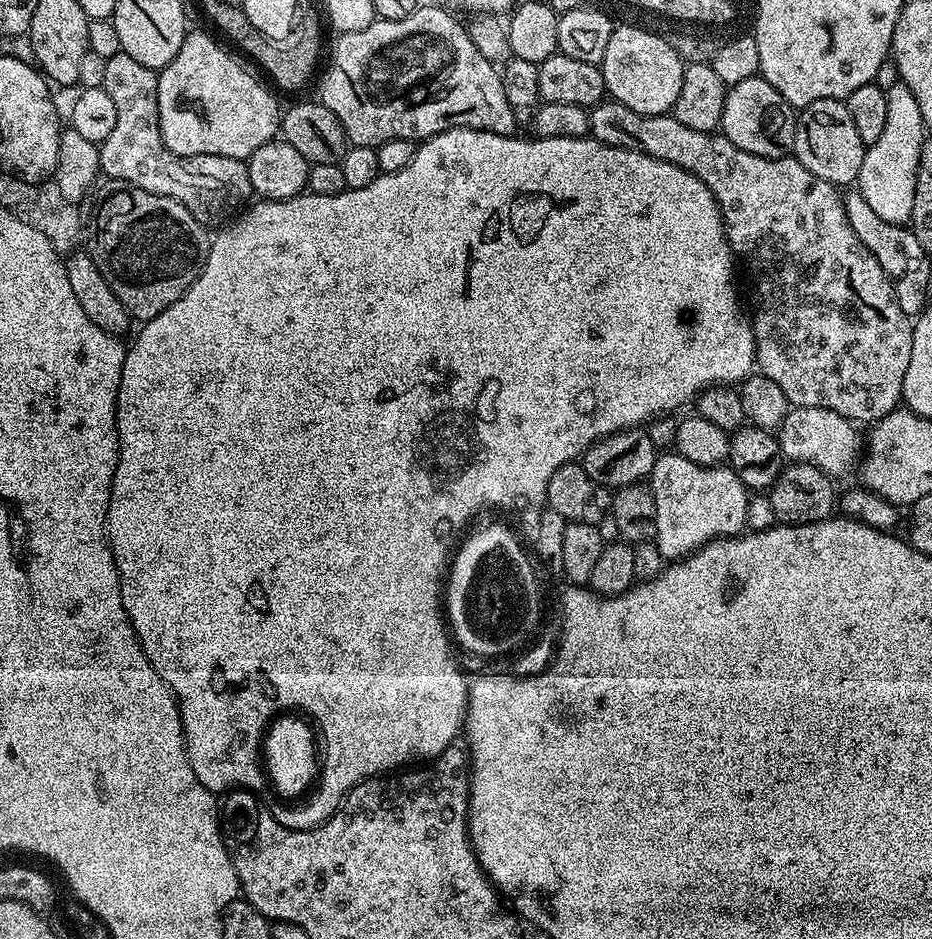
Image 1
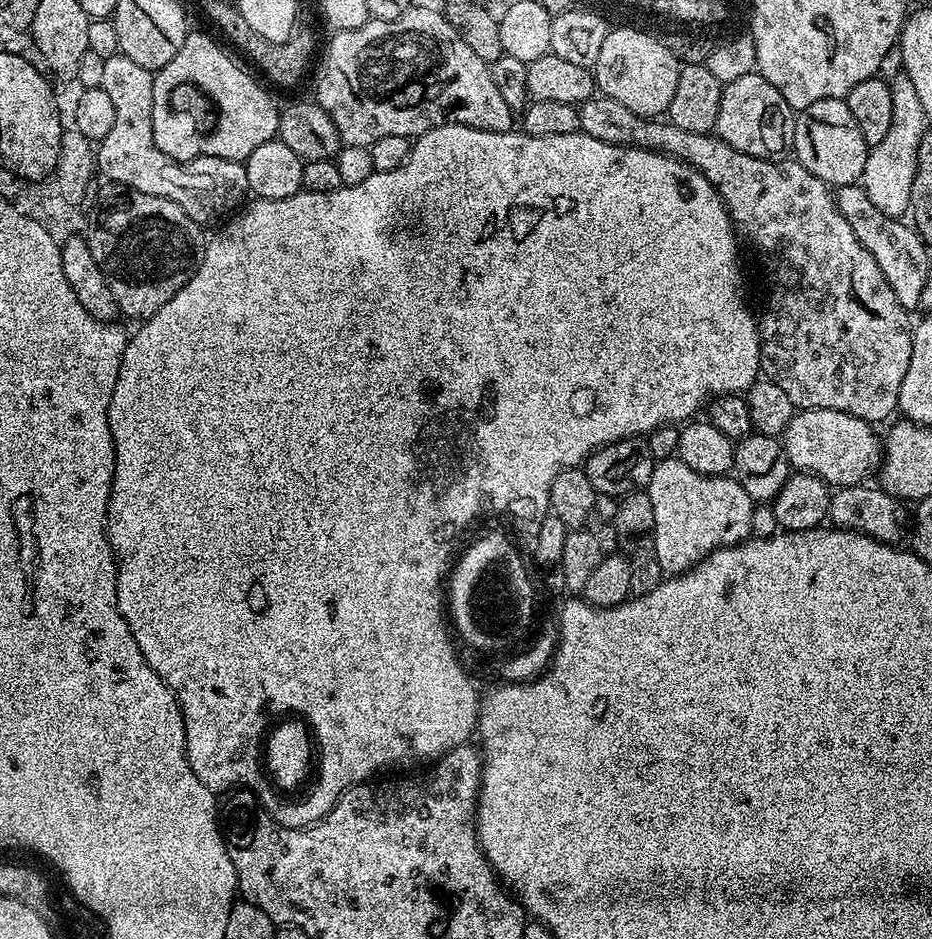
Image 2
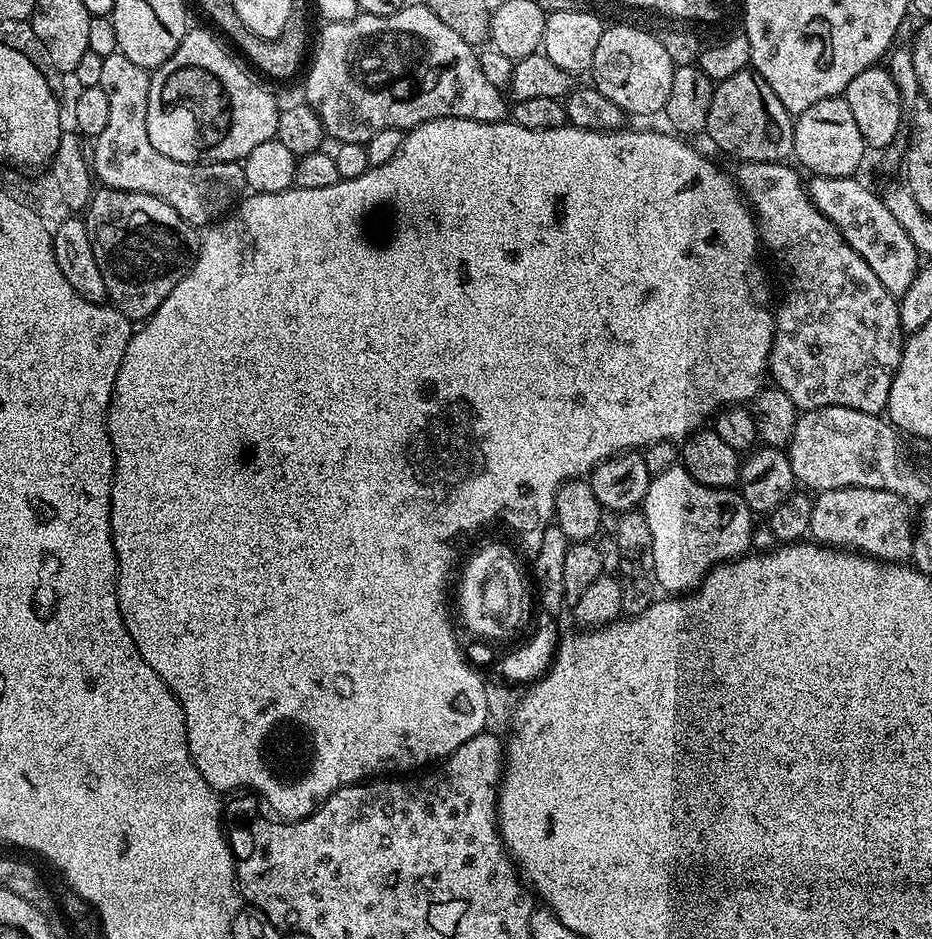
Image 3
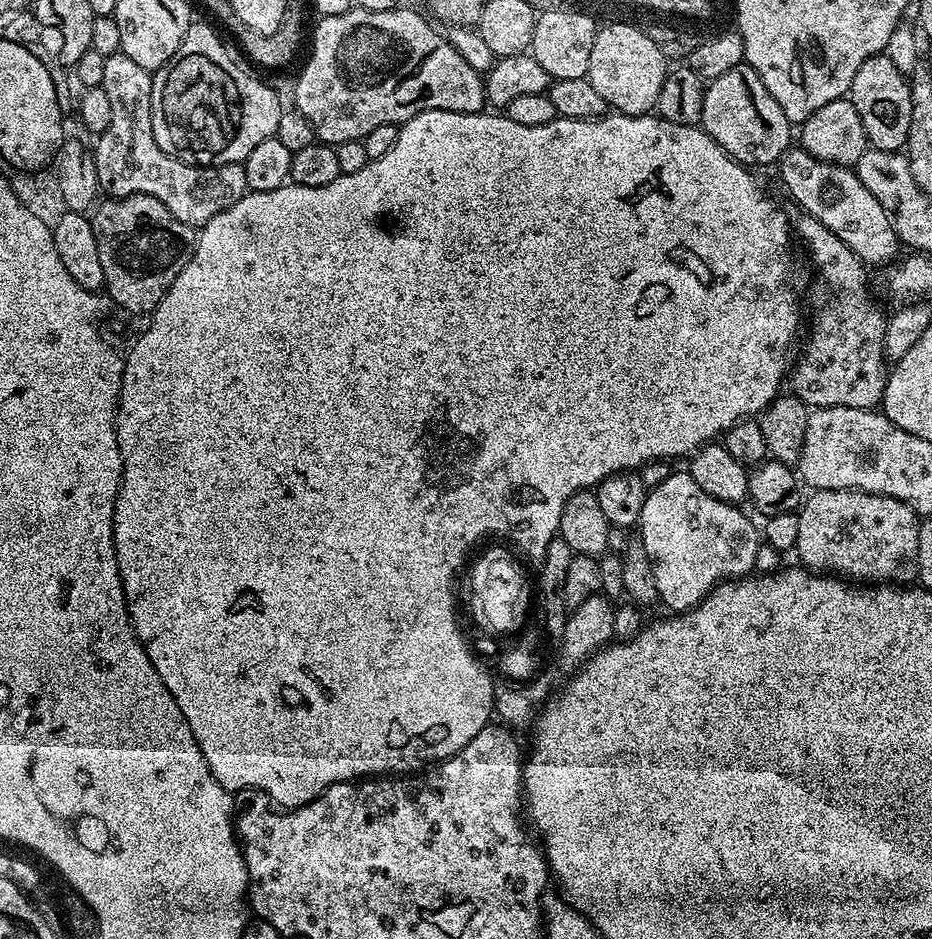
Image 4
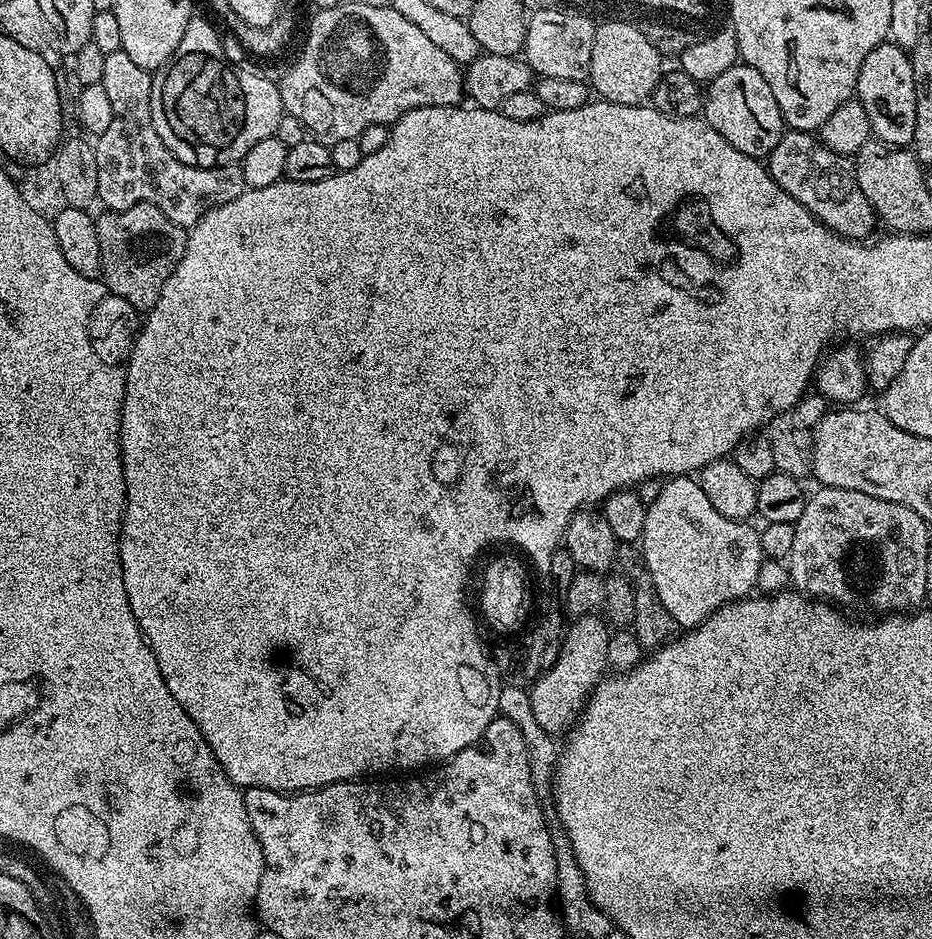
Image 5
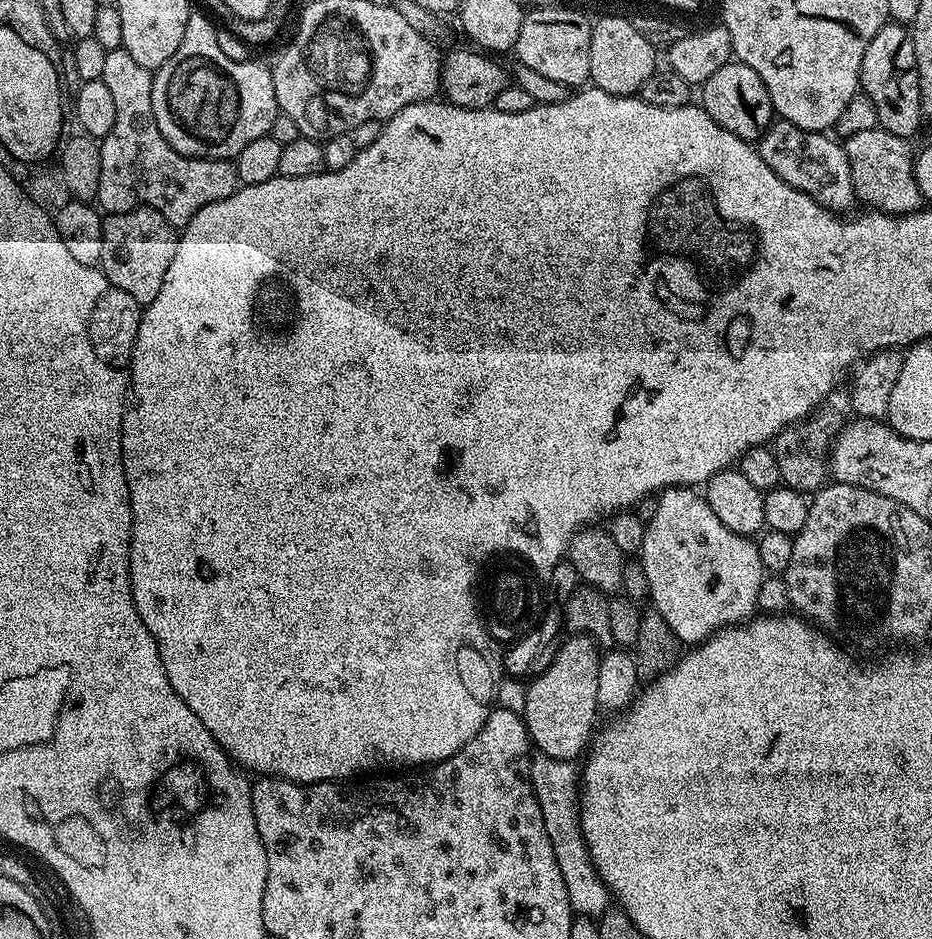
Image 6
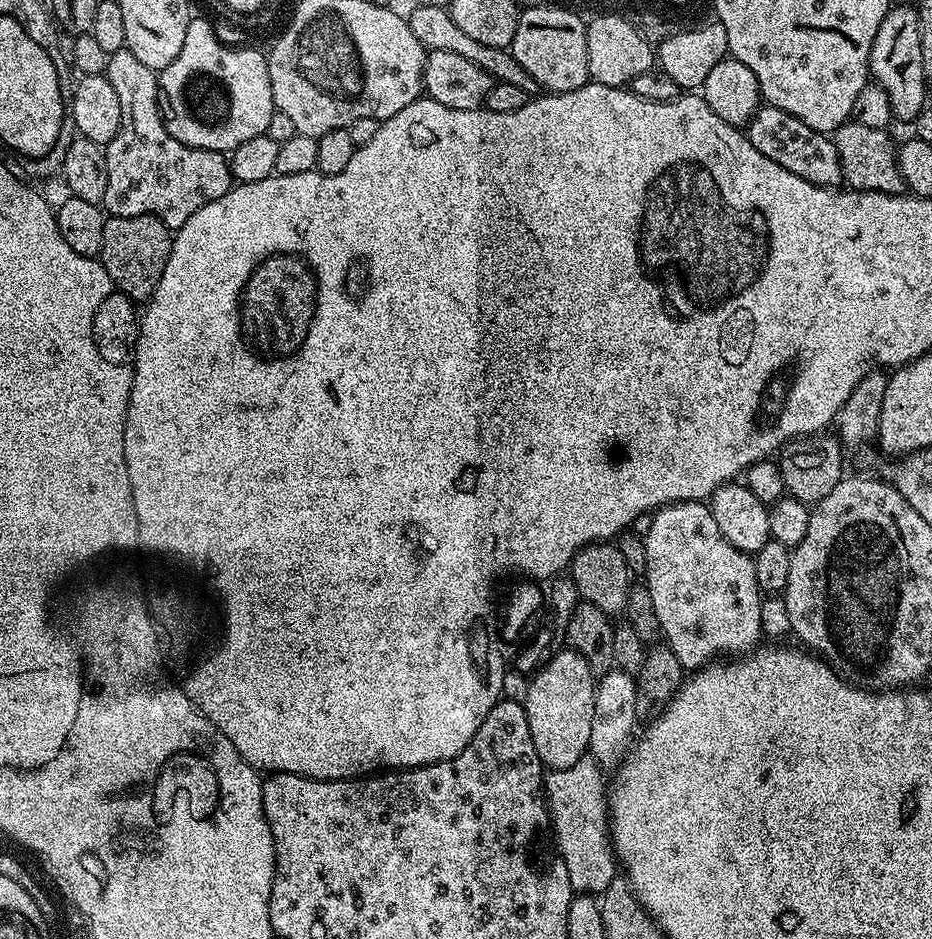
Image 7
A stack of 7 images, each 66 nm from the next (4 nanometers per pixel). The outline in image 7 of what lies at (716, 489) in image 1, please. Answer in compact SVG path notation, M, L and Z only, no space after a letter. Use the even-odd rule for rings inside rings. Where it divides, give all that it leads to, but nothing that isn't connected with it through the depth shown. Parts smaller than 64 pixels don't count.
M684 500L680 504L664 505L655 513L650 532L642 539L646 546L644 576L663 639L668 639L666 646L674 650L678 662L682 662L686 670L703 668L715 661L719 652L747 654L761 643L762 593L758 578L754 578L752 556L730 546L730 542L722 538L722 530L718 530L718 522L714 522L714 514L707 503Z

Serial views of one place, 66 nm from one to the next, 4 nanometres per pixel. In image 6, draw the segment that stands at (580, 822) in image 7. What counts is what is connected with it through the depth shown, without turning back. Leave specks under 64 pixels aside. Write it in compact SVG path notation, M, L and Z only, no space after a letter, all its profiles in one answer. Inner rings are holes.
M537 751L532 758L530 778L536 801L542 810L542 822L546 822L546 834L550 834L550 846L554 846L554 862L558 862L562 882L566 882L566 894L573 913L577 917L603 916L610 908L610 893L594 866L592 855L588 853L580 825L581 769L573 761L550 758Z

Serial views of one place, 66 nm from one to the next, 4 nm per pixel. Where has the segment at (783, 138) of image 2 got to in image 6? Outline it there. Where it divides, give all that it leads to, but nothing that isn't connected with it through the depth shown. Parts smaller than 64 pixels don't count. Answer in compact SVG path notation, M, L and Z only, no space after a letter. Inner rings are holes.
M730 62L722 66L722 70L716 71L711 78L706 78L702 92L702 106L706 114L710 114L710 118L714 118L714 122L722 126L722 130L730 130L730 134L738 138L749 142L759 141L765 130L772 125L774 113L770 94L762 78L758 78L758 74L750 70L750 66L739 62Z

